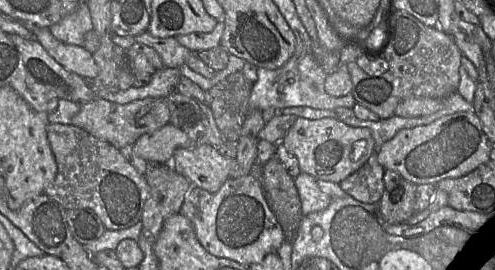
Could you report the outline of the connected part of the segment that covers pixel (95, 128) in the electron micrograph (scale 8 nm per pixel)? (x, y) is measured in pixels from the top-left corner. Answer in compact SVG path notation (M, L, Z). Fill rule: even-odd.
M147 97L126 104L117 104L102 98L81 105L80 111L72 118L71 124L77 126L97 139L104 140L120 149L127 145L133 145L143 134L154 132L170 122L170 110L166 98Z

